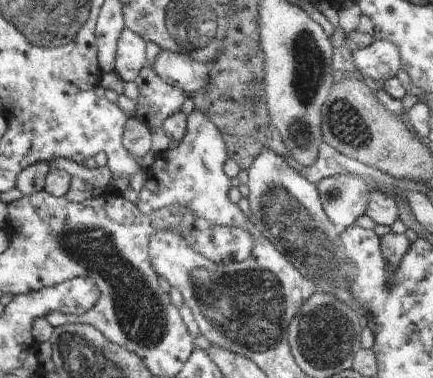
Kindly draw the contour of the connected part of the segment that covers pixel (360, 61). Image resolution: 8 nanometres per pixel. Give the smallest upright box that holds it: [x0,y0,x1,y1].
[352,40,400,83]

